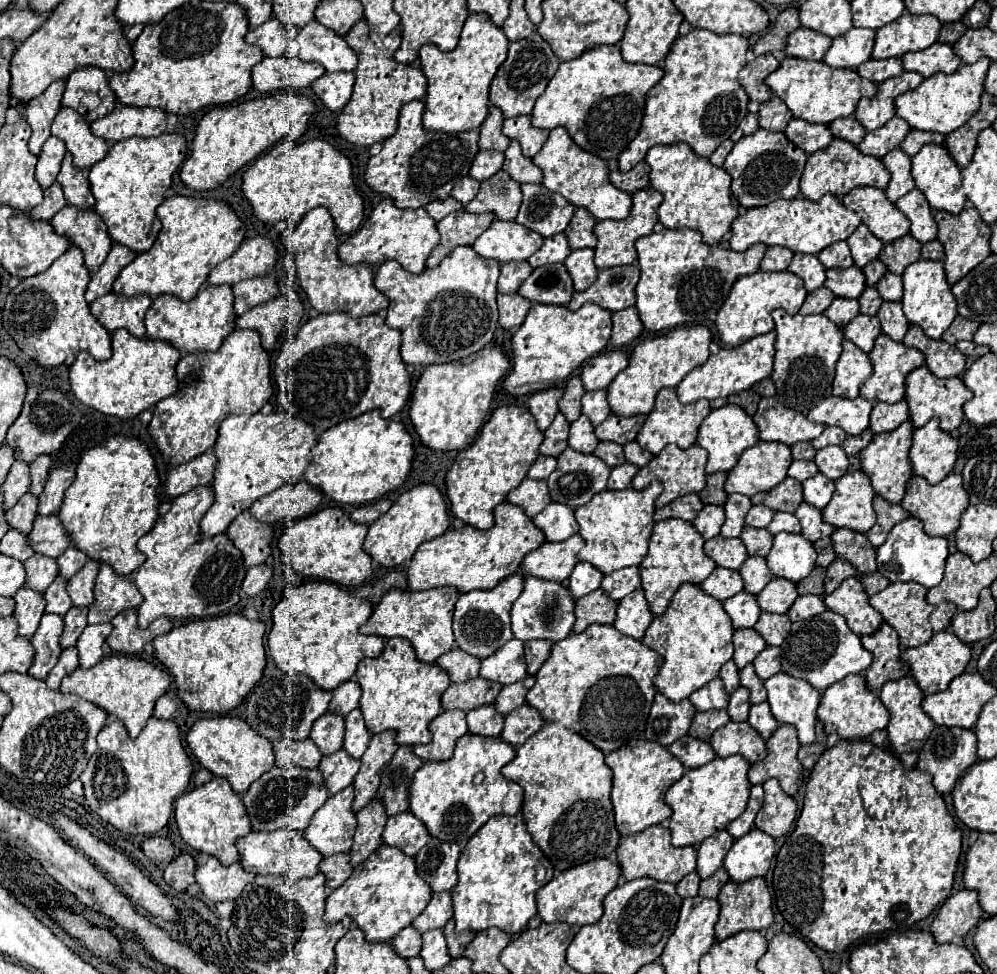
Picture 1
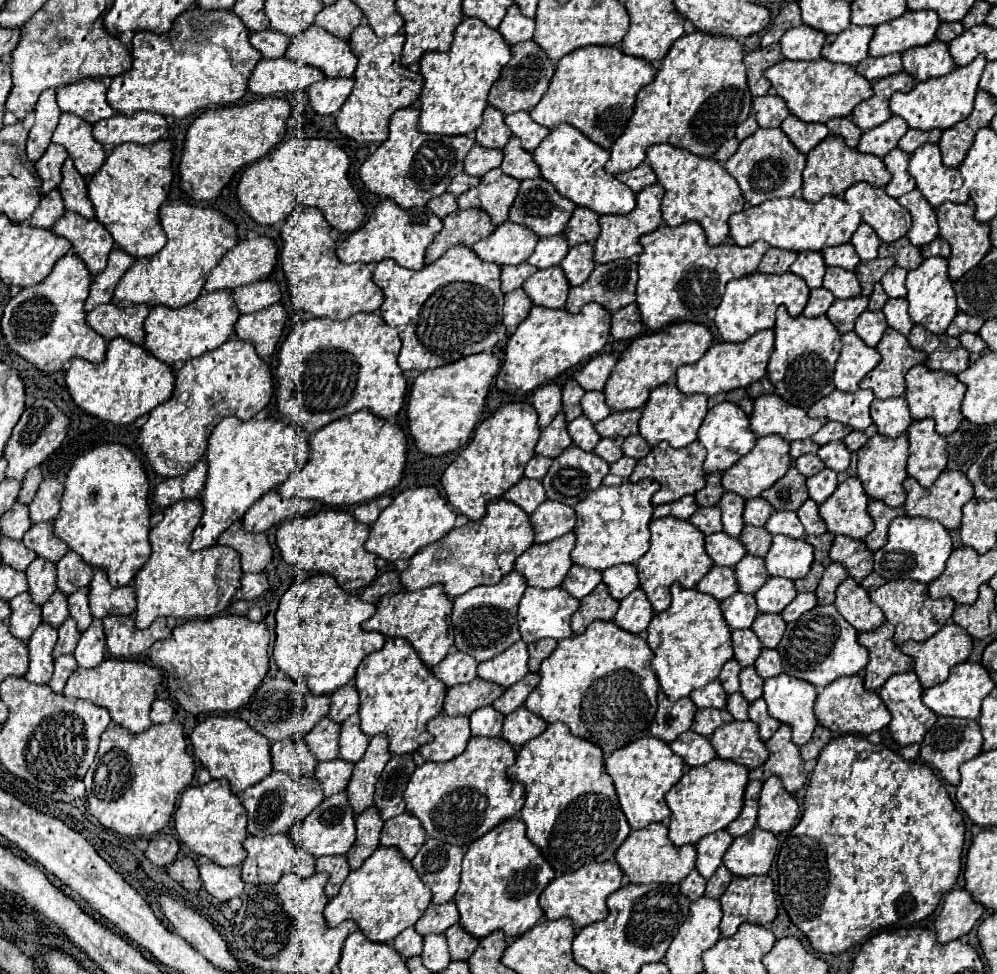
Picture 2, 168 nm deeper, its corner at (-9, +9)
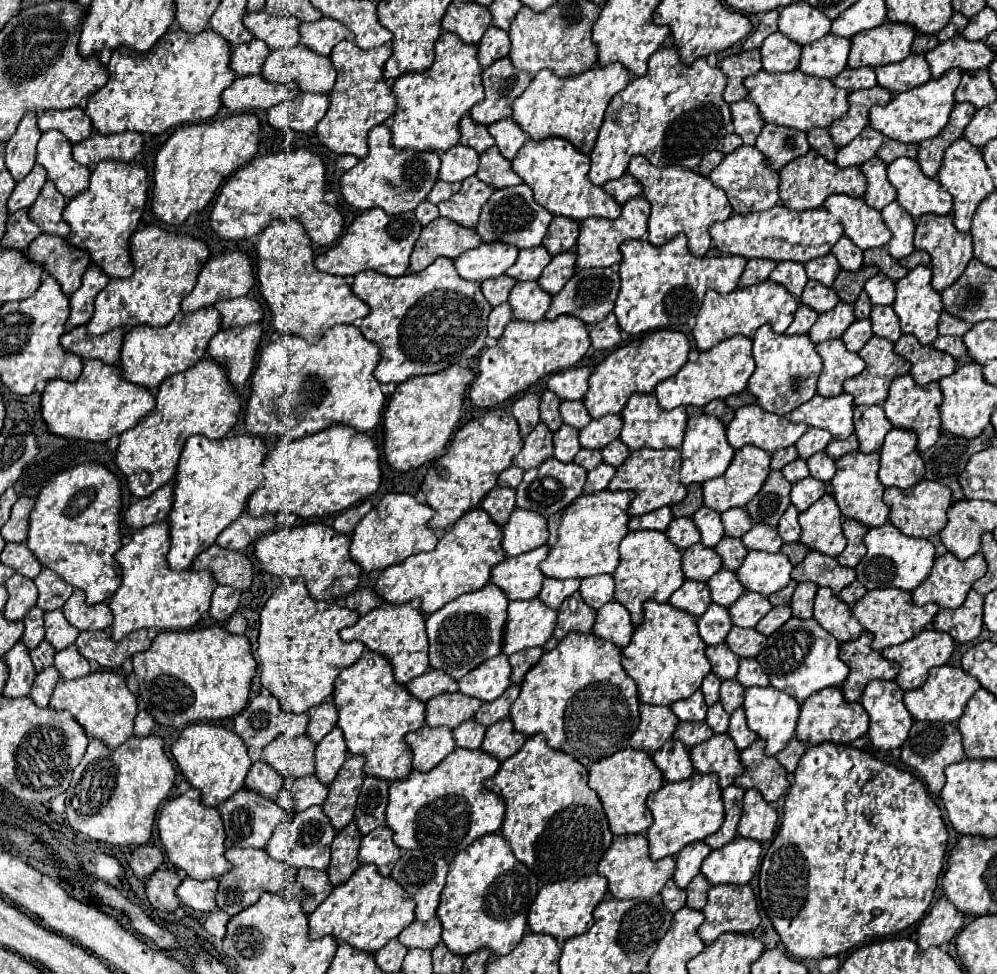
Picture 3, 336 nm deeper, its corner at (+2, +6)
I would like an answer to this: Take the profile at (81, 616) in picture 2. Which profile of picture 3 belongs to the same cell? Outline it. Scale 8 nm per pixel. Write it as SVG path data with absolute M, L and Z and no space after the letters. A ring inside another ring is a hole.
M53 610L45 614L45 640L55 648L55 652L71 646L79 632L77 628L69 628L69 624L65 624L65 616L61 610Z

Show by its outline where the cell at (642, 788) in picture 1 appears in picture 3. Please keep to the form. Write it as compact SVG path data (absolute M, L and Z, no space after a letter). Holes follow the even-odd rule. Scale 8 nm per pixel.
M633 748L621 750L601 762L593 764L587 784L601 798L605 816L609 820L609 830L613 834L617 834L617 836L641 834L653 824L653 816L651 816L649 808L645 806L645 800L651 792L655 792L663 786L663 776L657 770L657 766L651 762L649 754L633 750Z

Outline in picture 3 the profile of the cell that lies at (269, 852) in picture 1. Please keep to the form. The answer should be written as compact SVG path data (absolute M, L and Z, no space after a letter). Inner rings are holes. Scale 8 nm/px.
M229 848L225 852L225 858L233 864L233 870L219 878L219 890L217 890L217 908L223 910L229 918L233 918L243 908L249 908L259 900L263 892L281 892L289 880L293 880L293 874L287 864L281 864L273 860L263 848Z

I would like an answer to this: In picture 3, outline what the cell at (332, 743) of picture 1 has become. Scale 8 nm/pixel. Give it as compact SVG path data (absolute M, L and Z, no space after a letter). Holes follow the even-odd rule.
M303 734L285 742L269 742L261 750L261 760L275 768L285 780L313 774L313 742Z

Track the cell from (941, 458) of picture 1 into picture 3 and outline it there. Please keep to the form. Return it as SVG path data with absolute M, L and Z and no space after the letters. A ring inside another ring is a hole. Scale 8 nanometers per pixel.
M901 428L889 430L879 450L879 472L877 478L885 488L911 488L923 480L925 468L919 452L915 450L917 436L901 432Z

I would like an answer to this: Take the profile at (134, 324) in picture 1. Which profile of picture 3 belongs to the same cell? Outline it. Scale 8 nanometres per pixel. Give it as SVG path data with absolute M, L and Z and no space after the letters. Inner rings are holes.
M85 326L61 336L63 350L77 354L83 360L95 358L95 360L101 360L111 366L117 364L117 360L119 360L121 344L123 344L123 330L119 330L119 328L113 332L107 332L105 336L97 336L97 338L89 338L85 332Z

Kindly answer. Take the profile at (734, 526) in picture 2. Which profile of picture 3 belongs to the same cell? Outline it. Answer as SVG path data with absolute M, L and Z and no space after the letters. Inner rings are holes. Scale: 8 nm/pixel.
M699 508L693 514L693 522L701 534L701 544L707 548L713 548L717 544L717 540L723 538L723 528L721 528L721 514L713 512L711 508Z

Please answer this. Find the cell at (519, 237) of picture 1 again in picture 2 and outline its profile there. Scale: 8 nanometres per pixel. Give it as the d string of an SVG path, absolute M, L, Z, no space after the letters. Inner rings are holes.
M506 221L494 229L492 235L480 239L472 249L484 261L498 265L520 265L524 263L538 243L538 235L526 225Z

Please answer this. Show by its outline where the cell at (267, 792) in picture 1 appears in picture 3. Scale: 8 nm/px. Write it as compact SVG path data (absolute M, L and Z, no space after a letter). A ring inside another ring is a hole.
M245 788L225 800L223 806L219 806L219 814L225 826L225 848L265 848L275 826L291 816L291 812L281 808L275 800L265 800L257 796L257 792L245 792Z

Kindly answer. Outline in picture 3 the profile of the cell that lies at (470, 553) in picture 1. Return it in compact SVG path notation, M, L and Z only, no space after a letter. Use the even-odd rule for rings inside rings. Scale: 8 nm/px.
M475 508L463 514L453 528L445 532L433 552L413 554L401 564L385 568L379 574L373 590L389 604L405 604L413 598L419 598L421 612L433 614L461 594L481 590L489 582L491 568L501 560L505 560L505 552L501 548L501 528L493 526L489 516Z

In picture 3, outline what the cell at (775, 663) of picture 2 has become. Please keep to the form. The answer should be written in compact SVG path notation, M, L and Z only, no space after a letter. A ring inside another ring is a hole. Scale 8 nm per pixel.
M741 660L739 672L737 672L735 678L743 688L769 686L769 678L765 676L765 672L761 672L761 666L757 664L757 660Z

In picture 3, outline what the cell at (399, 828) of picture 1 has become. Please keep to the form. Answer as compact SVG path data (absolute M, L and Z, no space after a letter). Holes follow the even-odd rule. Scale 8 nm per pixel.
M379 826L369 836L363 836L359 850L359 864L375 864L381 876L389 876L395 862L399 860L401 850L393 844L393 832Z

